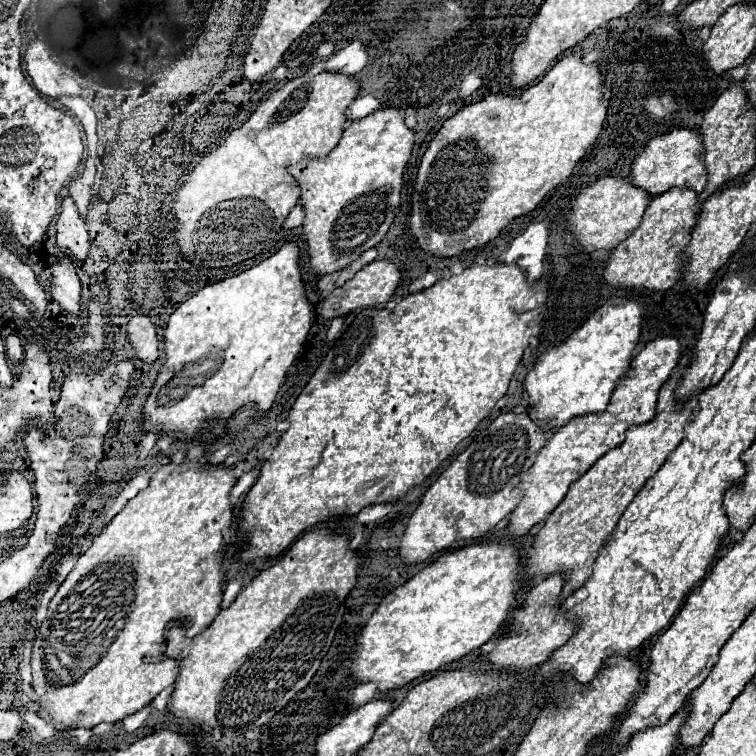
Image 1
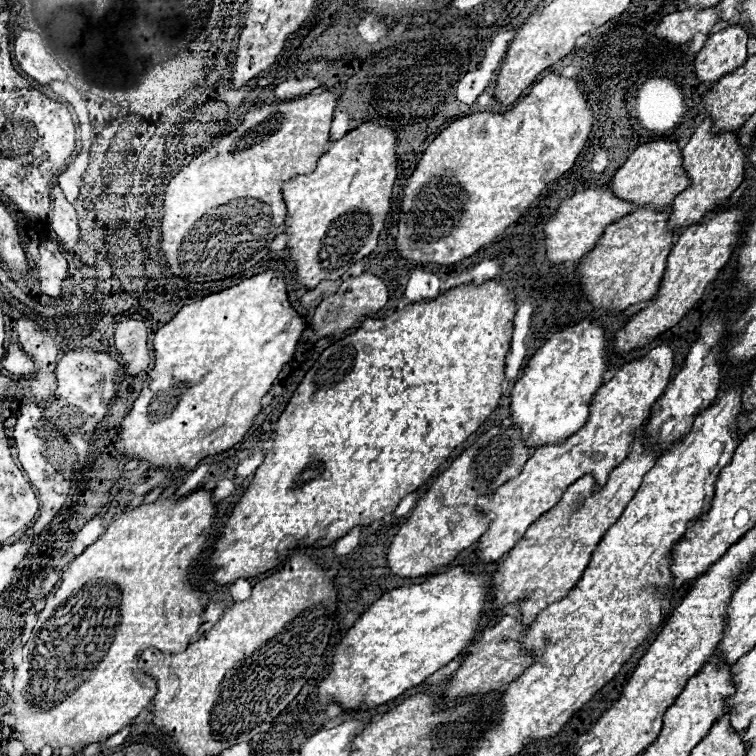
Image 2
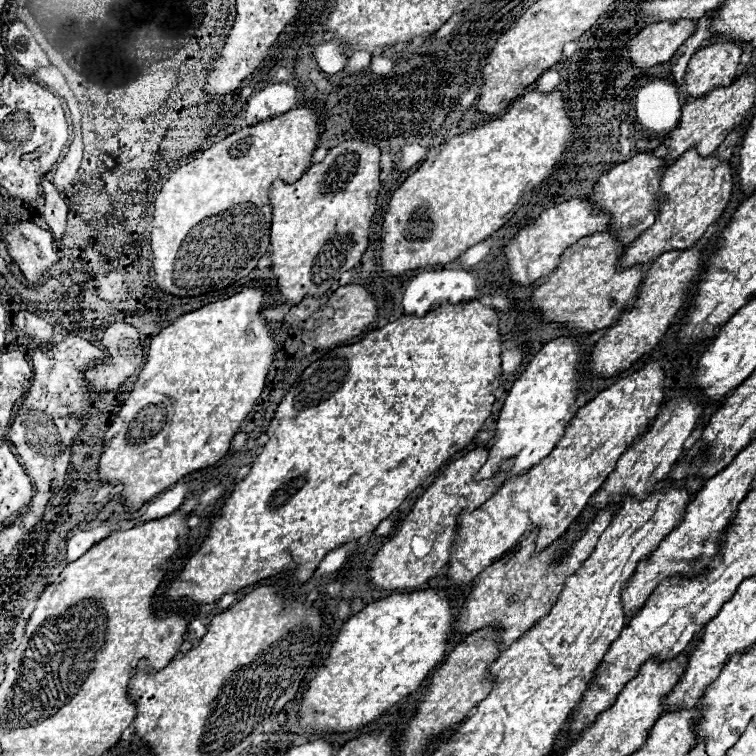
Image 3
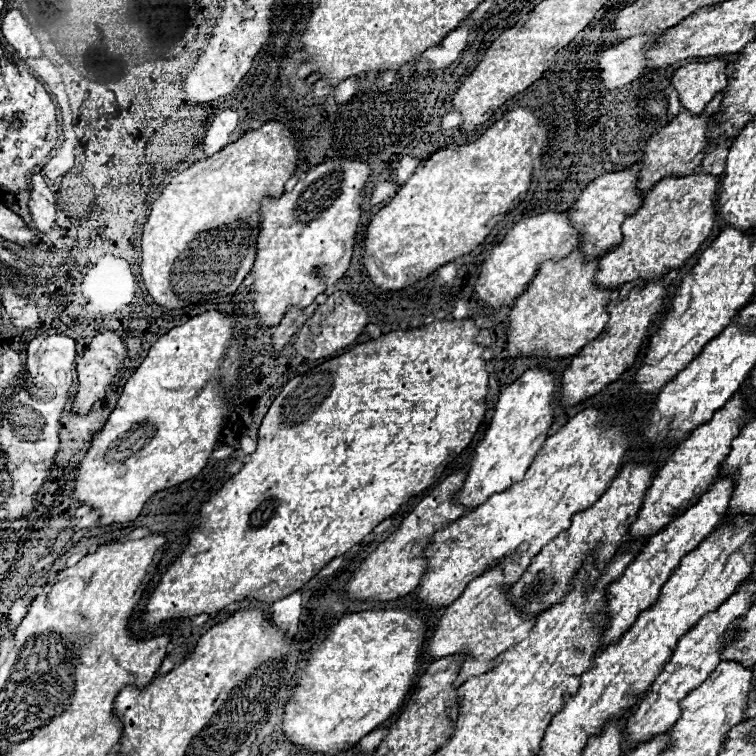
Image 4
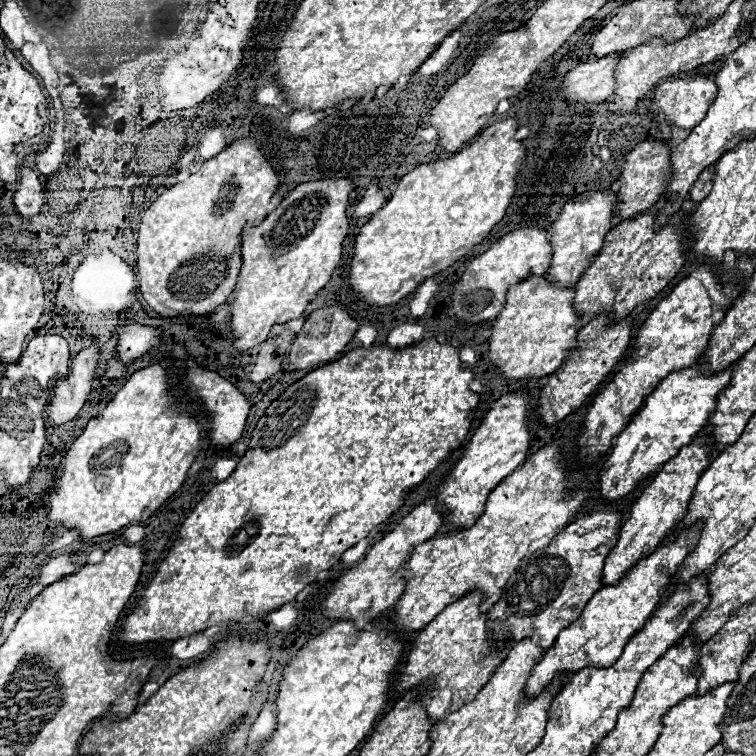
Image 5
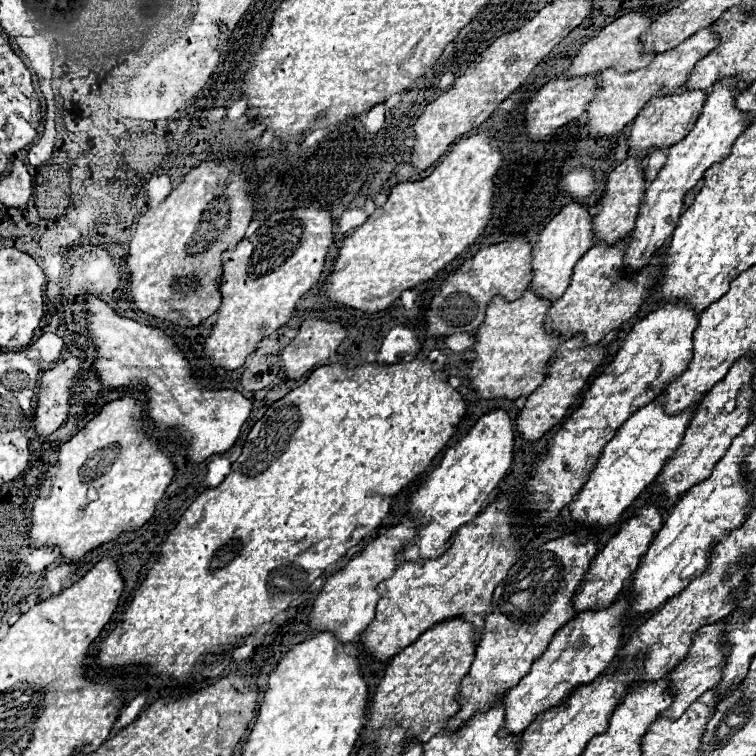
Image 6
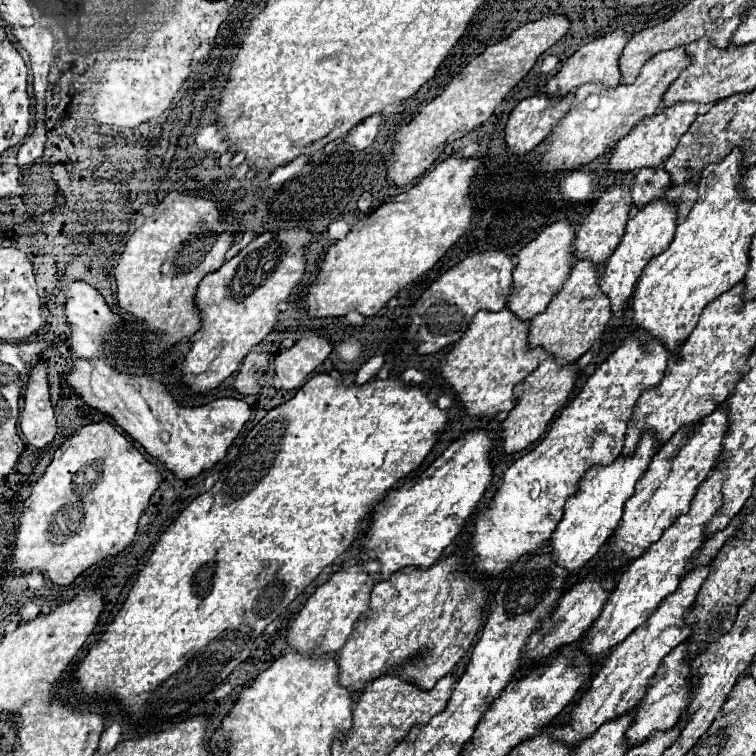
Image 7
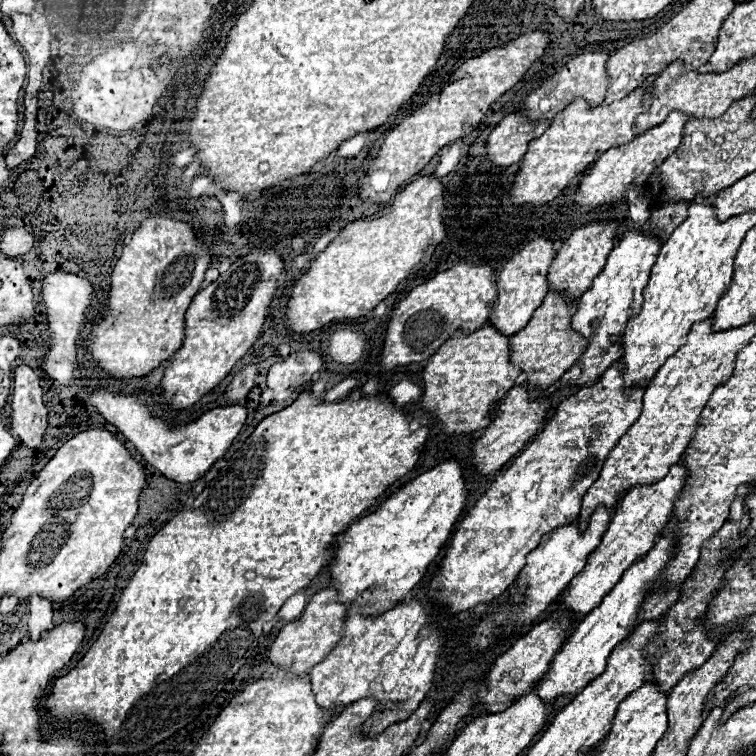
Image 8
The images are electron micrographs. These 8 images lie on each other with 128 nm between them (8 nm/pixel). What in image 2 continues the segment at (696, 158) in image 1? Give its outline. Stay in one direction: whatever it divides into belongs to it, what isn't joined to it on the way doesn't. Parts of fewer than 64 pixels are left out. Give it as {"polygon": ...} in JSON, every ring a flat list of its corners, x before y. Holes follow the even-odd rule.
{"polygon":[[658,140,638,146,624,162,624,166,618,168,612,182,608,184,608,190,612,190,620,200,632,202,636,206,654,206,658,210,664,210,682,190,686,190,688,184,690,180,682,170,682,154,678,144,668,140]]}

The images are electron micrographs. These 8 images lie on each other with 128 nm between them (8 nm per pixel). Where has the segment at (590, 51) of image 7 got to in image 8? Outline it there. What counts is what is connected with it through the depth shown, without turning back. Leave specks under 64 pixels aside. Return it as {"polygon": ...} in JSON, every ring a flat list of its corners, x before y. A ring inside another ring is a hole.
{"polygon":[[586,52,572,62,568,62,562,70,558,70,554,76,550,76,542,86,538,86,524,102,524,114,530,122,538,120,552,120,560,110,564,110,568,104,572,104,576,98,584,98,590,108,596,108,602,104,602,96,606,94,608,76,606,76,606,52]]}

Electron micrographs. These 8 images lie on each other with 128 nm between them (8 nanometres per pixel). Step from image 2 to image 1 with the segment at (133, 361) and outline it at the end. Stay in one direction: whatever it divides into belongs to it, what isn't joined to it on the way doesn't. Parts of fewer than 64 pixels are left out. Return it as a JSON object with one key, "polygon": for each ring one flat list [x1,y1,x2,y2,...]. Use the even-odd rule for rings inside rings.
{"polygon":[[132,316,126,324,126,336,138,360,142,360,144,364,152,364,158,360,160,340,148,316]]}

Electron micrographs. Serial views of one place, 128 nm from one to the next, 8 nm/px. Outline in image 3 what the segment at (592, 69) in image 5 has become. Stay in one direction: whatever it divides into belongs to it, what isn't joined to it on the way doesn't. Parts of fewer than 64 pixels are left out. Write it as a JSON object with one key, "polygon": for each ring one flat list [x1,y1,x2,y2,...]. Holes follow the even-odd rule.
{"polygon":[[690,20,658,22,640,30,628,44,628,62,636,68,652,68,674,56,680,44,684,44,696,32,696,24]]}

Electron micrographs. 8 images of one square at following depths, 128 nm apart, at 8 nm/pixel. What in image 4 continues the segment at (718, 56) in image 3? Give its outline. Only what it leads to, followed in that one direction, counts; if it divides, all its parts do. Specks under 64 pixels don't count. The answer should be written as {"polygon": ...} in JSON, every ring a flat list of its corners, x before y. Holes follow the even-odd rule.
{"polygon":[[714,58,712,62,694,62,694,64,686,64,686,66,680,66,674,76,672,76,672,86,676,88,678,92,678,100,682,104,684,110,688,110,690,114,700,114,706,104,726,88,726,62,722,58]]}

